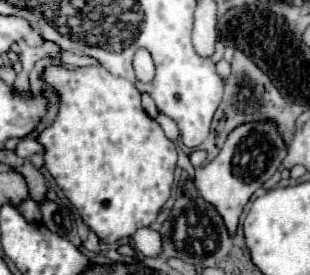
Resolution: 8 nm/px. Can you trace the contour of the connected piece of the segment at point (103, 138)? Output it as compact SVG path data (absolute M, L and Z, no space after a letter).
M49 65L43 69L41 79L59 95L55 121L37 135L37 141L45 147L45 169L75 205L83 223L95 231L103 243L131 237L137 229L149 227L171 195L177 147L165 137L161 125L145 113L137 87L127 79L111 75L105 67L67 69L63 65Z

